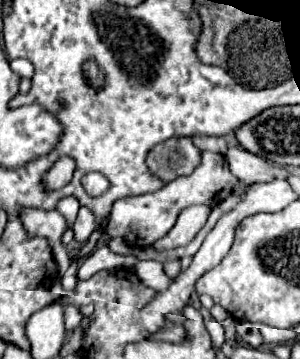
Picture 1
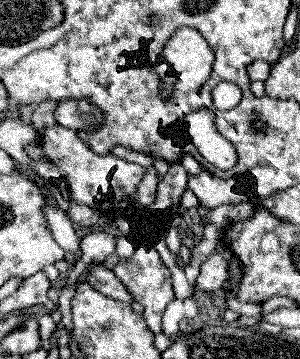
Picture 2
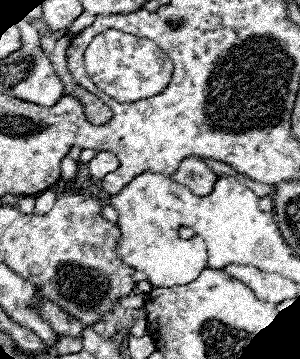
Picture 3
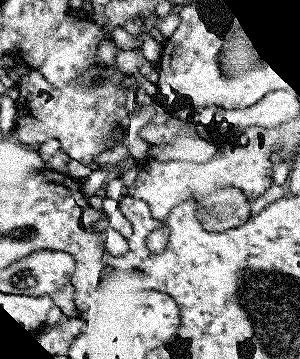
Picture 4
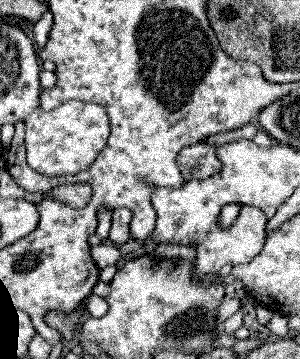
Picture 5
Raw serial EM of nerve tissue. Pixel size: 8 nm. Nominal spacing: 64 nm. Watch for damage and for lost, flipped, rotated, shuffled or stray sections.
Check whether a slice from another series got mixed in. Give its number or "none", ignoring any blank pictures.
none

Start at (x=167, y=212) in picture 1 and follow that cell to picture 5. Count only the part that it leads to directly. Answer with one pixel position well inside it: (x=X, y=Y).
(x=256, y=180)

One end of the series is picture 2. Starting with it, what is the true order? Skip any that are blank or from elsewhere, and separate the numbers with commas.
2, 1, 4, 5, 3

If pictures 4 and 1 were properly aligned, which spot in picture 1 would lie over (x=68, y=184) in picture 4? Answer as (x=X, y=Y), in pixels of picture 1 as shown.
(x=50, y=275)

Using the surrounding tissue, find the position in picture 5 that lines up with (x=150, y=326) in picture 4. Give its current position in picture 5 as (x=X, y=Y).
(x=73, y=124)

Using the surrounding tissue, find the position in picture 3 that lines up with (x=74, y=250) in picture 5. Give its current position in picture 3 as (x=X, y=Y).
(x=55, y=148)

